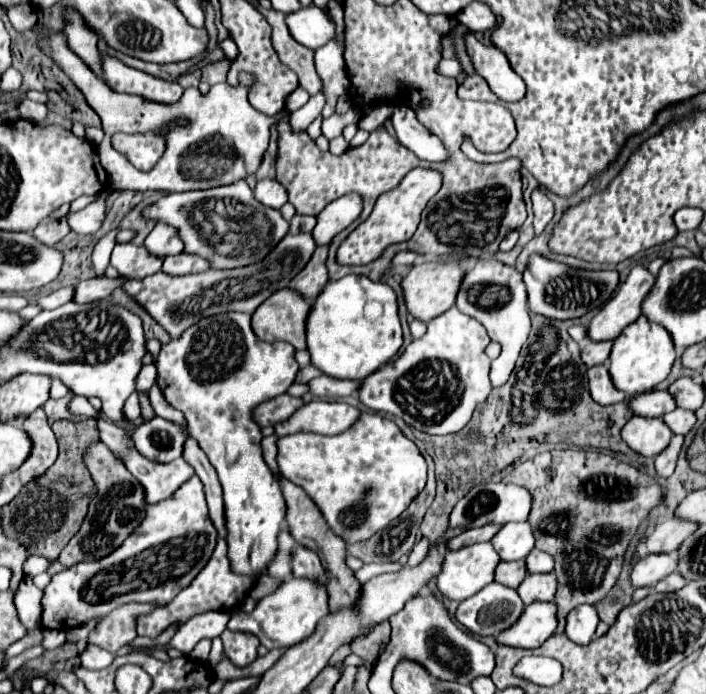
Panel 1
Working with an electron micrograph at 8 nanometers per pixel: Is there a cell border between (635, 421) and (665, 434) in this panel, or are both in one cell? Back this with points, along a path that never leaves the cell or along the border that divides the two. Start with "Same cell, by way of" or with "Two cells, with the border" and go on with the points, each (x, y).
Same cell, by way of (651, 430)

